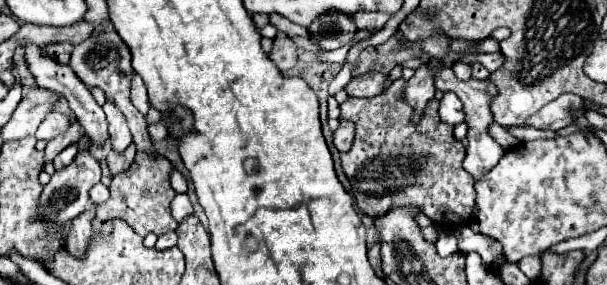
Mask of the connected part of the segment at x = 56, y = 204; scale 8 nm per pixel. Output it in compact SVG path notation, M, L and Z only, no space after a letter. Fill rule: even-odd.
M89 149L79 151L79 155L75 157L75 161L71 165L67 165L61 171L55 171L51 181L45 185L41 199L39 199L39 211L41 217L45 217L45 221L49 223L57 223L57 225L67 225L71 219L75 219L77 215L81 215L87 207L89 207L89 189L99 183L99 161L91 155Z

